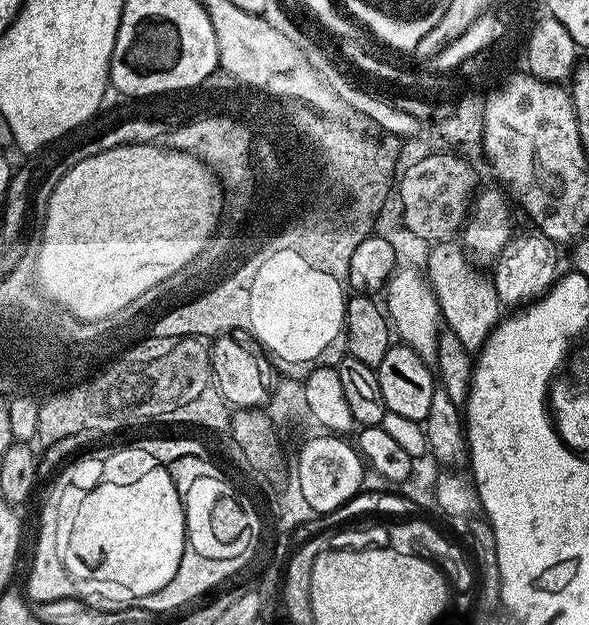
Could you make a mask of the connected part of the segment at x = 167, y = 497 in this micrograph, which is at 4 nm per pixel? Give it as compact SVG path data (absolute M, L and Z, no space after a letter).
M165 467L162 472L149 472L145 480L137 480L137 484L129 488L106 486L97 492L85 493L73 527L73 544L69 544L69 565L79 576L118 581L119 585L129 585L142 597L163 590L163 586L175 578L175 570L179 570L179 562L186 550L185 506L181 503L177 484Z

